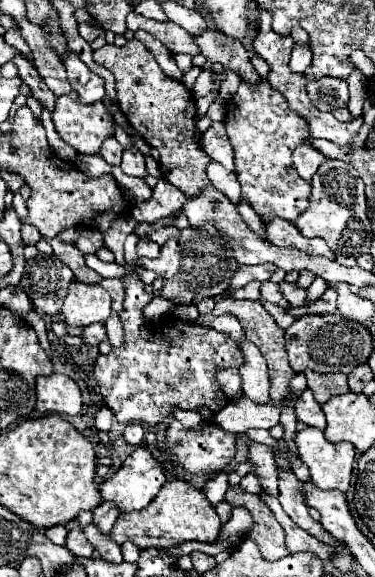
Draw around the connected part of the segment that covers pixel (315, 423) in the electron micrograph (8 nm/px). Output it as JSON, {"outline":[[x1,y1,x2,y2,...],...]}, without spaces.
{"outline":[[305,389,299,397,299,401,295,403,295,415,299,421,303,421,305,425,311,425,311,427,317,427,317,429,325,429,325,415,323,415,323,409,319,403,315,403,313,399,313,393,309,389]]}

